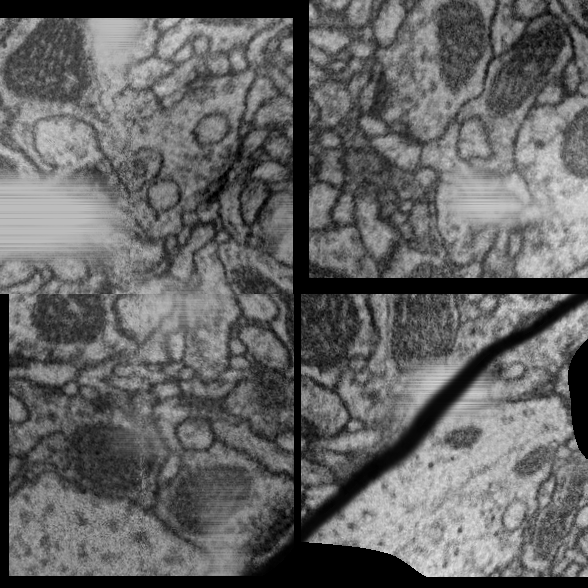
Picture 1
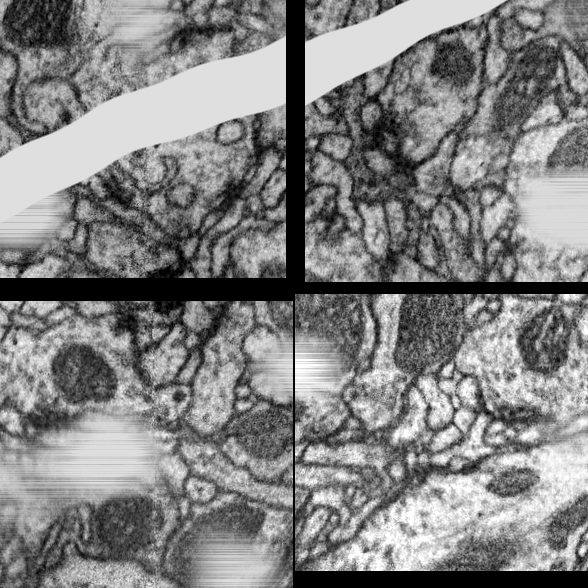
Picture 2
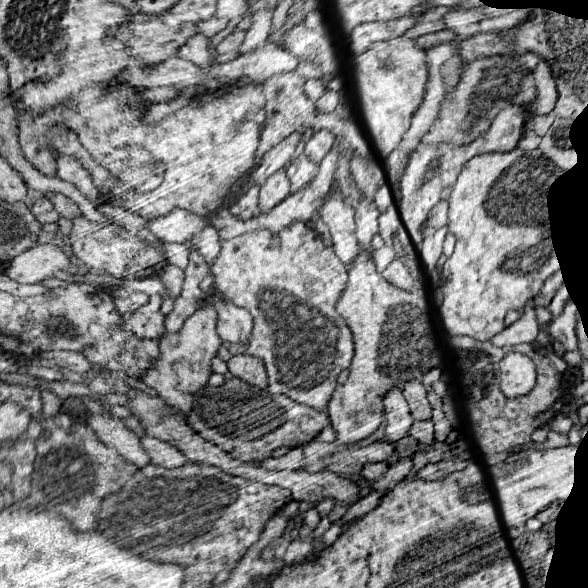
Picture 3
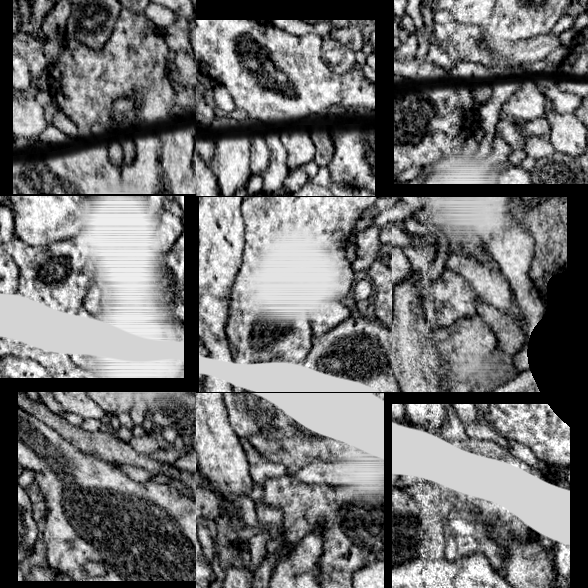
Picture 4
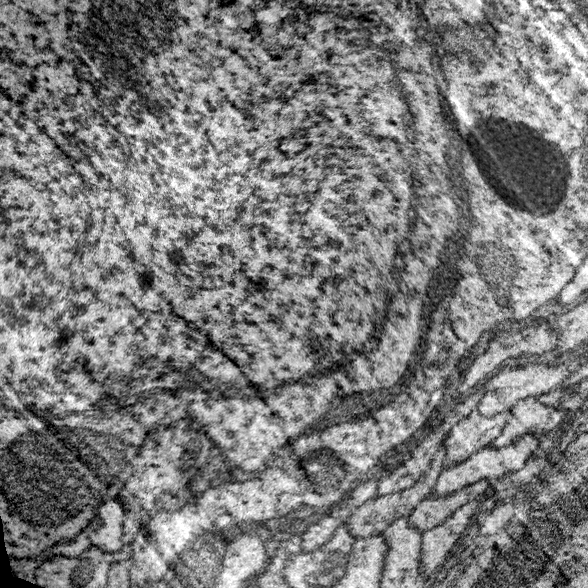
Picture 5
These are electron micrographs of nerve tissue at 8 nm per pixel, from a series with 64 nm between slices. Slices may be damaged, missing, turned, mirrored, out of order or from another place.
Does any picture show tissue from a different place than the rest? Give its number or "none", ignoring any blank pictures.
5

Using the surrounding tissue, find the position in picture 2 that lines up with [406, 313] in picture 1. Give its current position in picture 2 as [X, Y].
[415, 320]

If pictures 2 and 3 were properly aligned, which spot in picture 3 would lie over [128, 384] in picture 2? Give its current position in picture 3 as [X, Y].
[102, 338]

